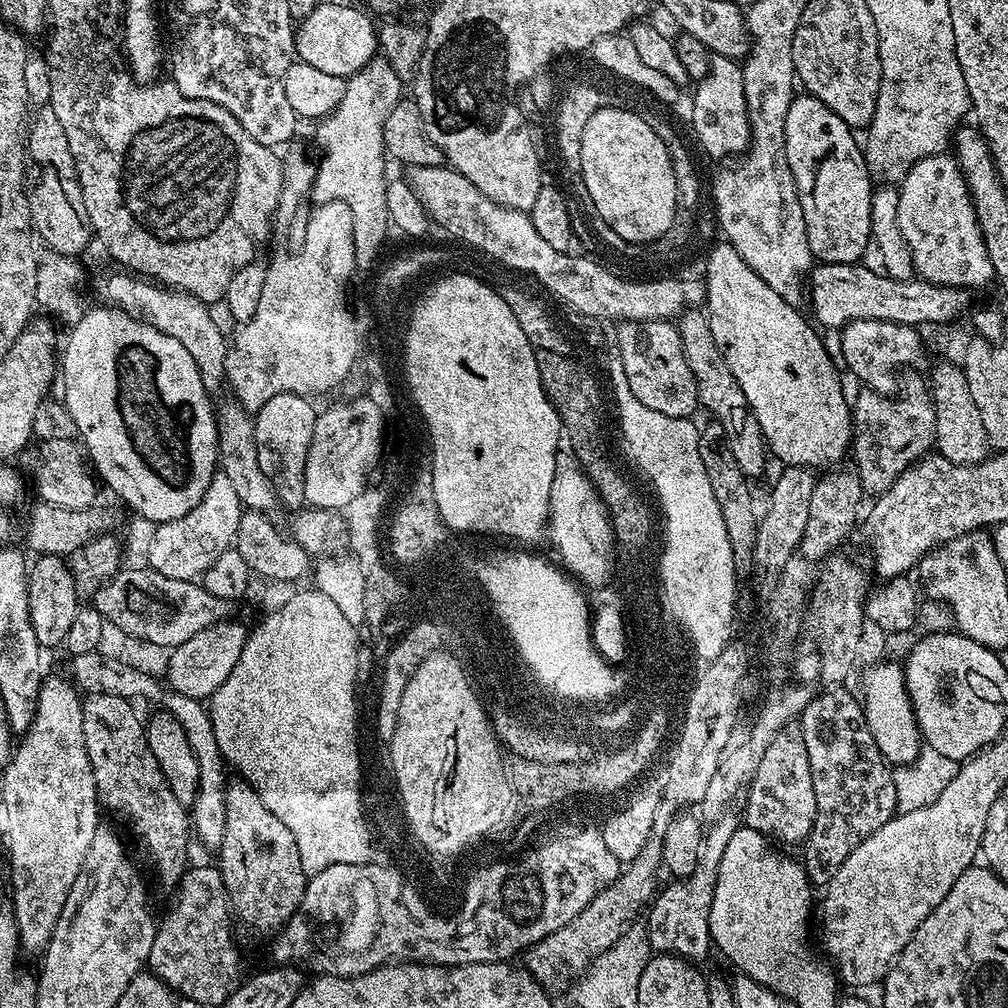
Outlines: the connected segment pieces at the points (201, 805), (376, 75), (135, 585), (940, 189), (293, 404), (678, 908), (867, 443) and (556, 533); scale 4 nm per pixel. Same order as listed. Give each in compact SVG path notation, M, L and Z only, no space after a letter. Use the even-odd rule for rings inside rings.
M95 651L78 655L73 657L71 662L71 679L81 691L84 691L85 693L108 693L111 696L116 696L120 699L138 700L138 698L144 698L146 701L156 704L152 706L157 706L161 711L166 711L174 715L174 718L178 720L179 725L182 726L182 730L186 733L187 744L190 746L191 752L194 754L196 769L199 774L198 790L196 791L195 800L190 809L192 828L195 835L197 832L197 839L202 845L210 850L219 849L226 828L225 790L227 788L228 770L224 763L224 757L221 754L221 750L218 748L217 738L214 735L211 713L207 710L207 707L201 701L178 694L172 688L165 686L161 681L159 683L152 675L142 670L138 670L116 658L104 656L102 655L102 652Z
M379 54L372 57L362 70L349 76L345 82L345 94L333 112L319 121L316 128L316 144L324 151L324 157L315 165L315 180L310 196L316 204L341 200L352 212L352 225L356 235L356 259L368 264L380 252L388 236L390 219L387 210L386 177L384 178L384 123L390 110L402 98L402 77L394 74L394 66Z
M153 568L121 569L94 594L92 605L122 633L171 650L218 621L233 619L237 601L214 596L197 581L169 578Z
M947 155L928 156L919 160L906 174L906 178L898 185L898 226L902 226L902 238L910 246L910 254L914 258L915 275L931 284L945 284L951 288L984 288L993 283L990 254L986 254L986 246L982 242L982 230L978 226L976 211L972 205L972 195L968 193L968 184L955 159Z
M287 392L270 398L254 418L258 442L258 466L262 474L266 474L277 501L281 505L285 504L286 507L292 508L291 510L299 510L306 504L304 471L318 415L317 409L314 410L311 404L307 397Z
M721 811L721 816L712 825L707 825L694 872L685 878L673 879L670 882L672 884L665 889L663 887L651 901L646 917L648 916L648 940L652 943L653 951L700 962L700 959L707 956L708 950L711 950L709 916L717 886L718 866L721 865L722 854L726 854L730 838L734 838L734 834L742 826L741 817L728 811Z
M920 380L903 381L902 391L895 398L884 396L869 390L860 390L851 401L852 410L852 442L850 460L862 482L865 493L879 494L885 492L901 476L907 468L915 464L922 456L929 455L936 443L936 411L932 405L932 393L929 385Z
M581 467L574 468L574 476L568 476L564 480L564 490L558 478L552 479L550 494L548 498L548 522L546 525L546 536L550 538L550 544L558 558L557 563L583 585L604 585L609 576L611 568L614 568L615 540L612 521L607 504L598 494L596 487L592 484Z

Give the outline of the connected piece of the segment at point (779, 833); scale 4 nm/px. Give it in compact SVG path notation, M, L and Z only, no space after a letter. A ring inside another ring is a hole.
M797 721L789 722L777 732L766 748L758 770L749 785L748 804L742 811L745 827L758 831L768 839L784 844L801 845L813 828L817 802L814 797L813 776Z

